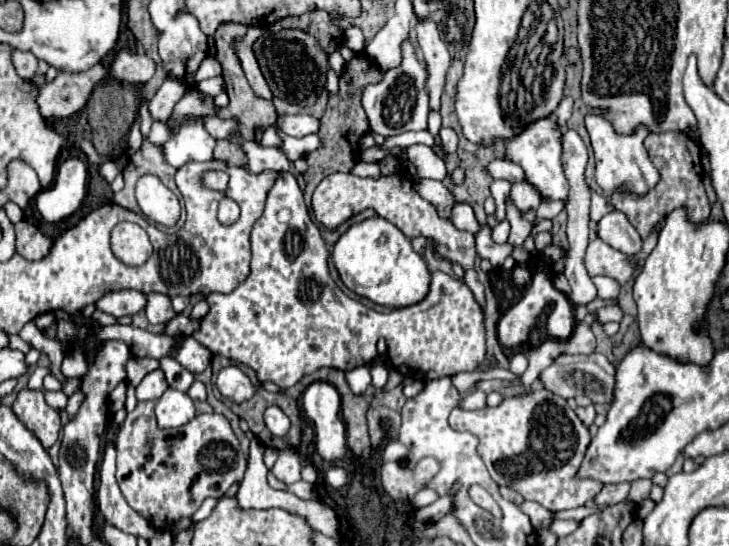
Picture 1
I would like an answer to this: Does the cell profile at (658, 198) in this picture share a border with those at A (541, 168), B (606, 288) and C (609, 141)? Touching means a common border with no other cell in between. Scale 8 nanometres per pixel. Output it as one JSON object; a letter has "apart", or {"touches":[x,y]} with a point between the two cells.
{"A":"apart","B":"apart","C":{"touches":[651,163]}}

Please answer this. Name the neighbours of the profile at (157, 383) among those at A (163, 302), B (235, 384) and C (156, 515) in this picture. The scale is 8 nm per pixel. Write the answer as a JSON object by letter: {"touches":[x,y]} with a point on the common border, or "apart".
{"A":"apart","B":"apart","C":{"touches":[147,400]}}

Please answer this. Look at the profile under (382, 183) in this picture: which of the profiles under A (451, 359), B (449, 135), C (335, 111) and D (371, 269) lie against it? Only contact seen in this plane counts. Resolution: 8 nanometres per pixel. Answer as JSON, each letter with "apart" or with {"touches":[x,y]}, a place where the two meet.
{"A":{"touches":[472,295]},"B":"apart","C":{"touches":[321,223]},"D":{"touches":[395,225]}}

